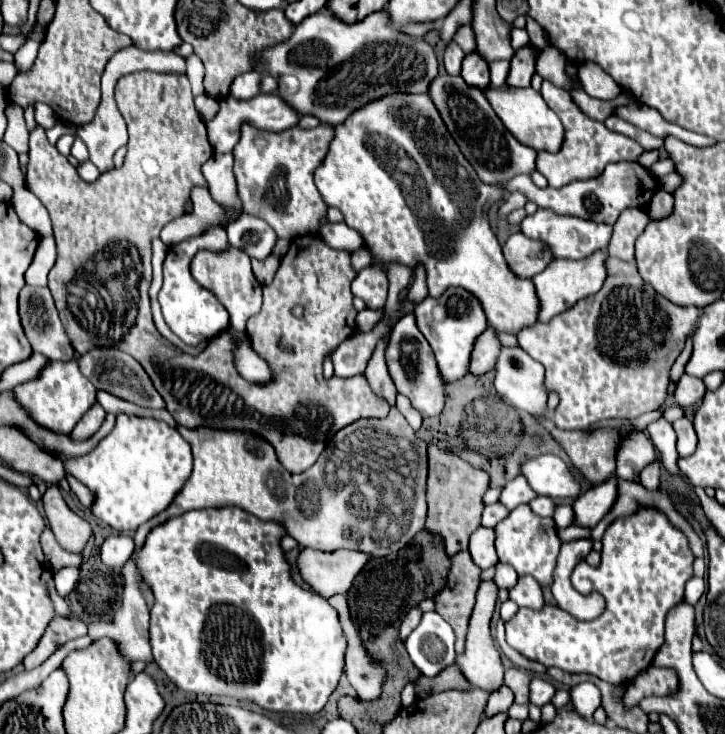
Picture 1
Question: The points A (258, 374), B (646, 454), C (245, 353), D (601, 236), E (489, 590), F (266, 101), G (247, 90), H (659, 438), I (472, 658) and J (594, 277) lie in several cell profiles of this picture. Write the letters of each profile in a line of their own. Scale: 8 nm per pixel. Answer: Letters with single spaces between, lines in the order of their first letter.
A C
B
D
E I
F
G
H
J

